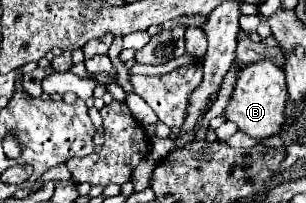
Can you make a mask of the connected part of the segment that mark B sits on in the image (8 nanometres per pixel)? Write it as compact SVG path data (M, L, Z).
M261 61L241 67L231 95L231 103L225 109L225 117L227 121L235 123L239 131L247 133L253 139L269 139L283 133L285 105L287 105L287 85L283 77L283 69L279 69L271 61Z

